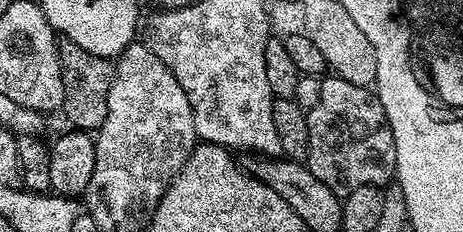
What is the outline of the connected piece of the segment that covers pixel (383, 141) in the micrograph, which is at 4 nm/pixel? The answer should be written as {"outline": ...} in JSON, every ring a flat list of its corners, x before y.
{"outline":[[331,74,322,79,317,105,308,109,309,154,306,165,319,182,339,197,363,185,386,187,395,176,396,143,378,95]]}

